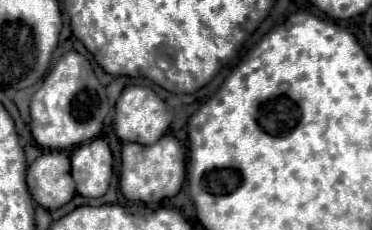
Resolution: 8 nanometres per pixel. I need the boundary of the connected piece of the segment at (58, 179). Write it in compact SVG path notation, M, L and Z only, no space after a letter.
M48 151L40 155L28 167L26 181L32 199L44 209L58 209L76 193L70 175L70 159L60 151Z

